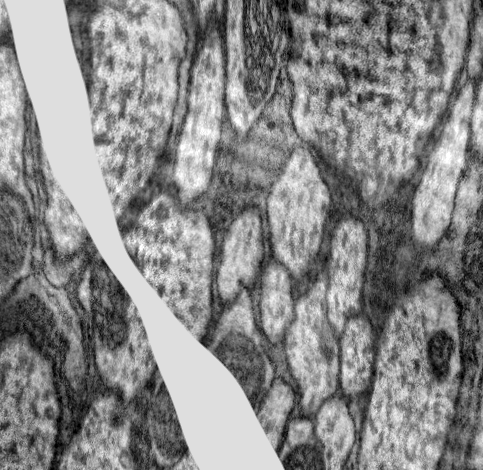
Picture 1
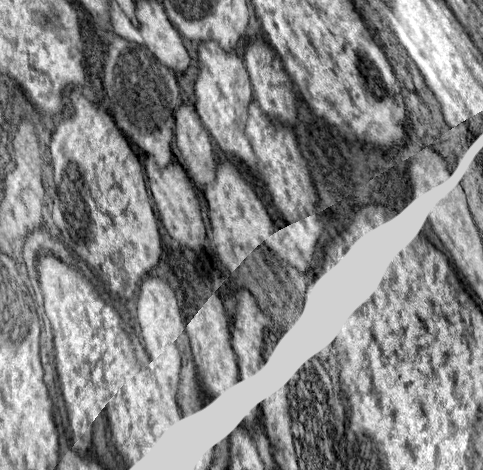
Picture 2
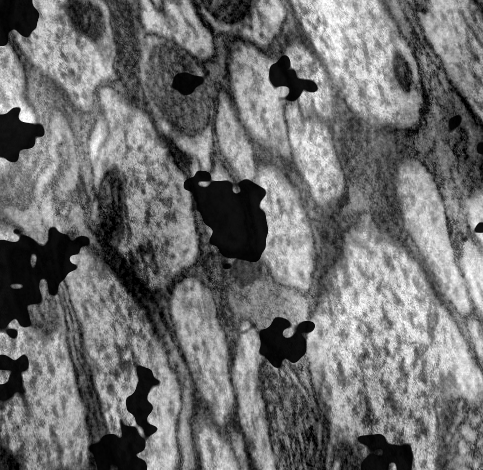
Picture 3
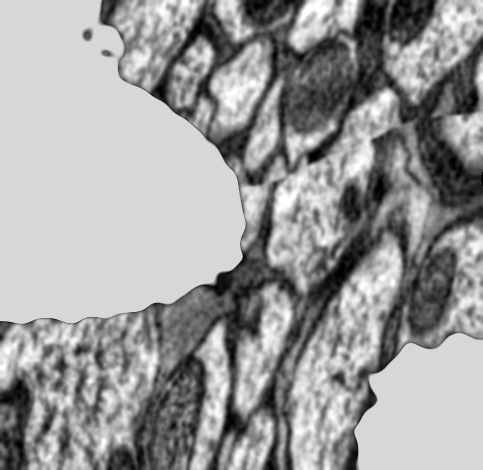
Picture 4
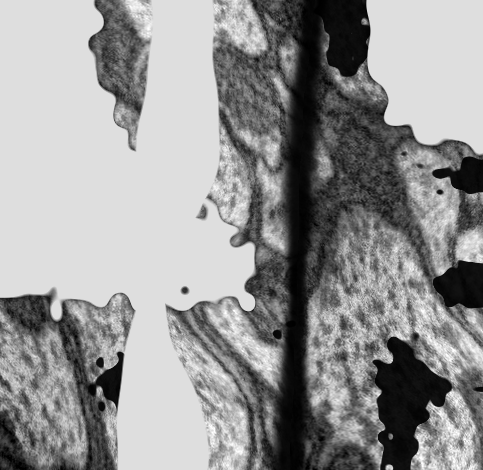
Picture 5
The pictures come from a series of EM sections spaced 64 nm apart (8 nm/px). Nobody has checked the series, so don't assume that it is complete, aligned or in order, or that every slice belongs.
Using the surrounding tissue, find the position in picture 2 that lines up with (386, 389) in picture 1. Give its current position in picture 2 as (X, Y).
(290, 45)

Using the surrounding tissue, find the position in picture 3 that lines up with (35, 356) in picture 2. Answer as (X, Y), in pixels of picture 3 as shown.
(62, 349)

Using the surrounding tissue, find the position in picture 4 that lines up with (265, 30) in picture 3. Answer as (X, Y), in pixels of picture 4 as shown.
(233, 27)

